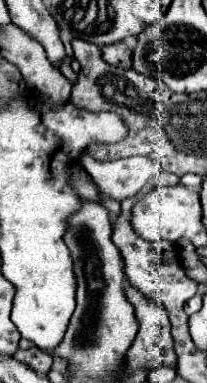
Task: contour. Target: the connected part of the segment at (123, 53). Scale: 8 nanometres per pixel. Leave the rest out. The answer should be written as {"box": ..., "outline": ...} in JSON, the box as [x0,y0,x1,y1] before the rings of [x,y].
{"box":[102,42,132,68],"outline":[[[116,42],[116,44],[110,44],[110,46],[102,46],[102,58],[112,64],[112,66],[118,66],[118,68],[130,68],[132,66],[132,50],[122,44],[122,42]]]}

